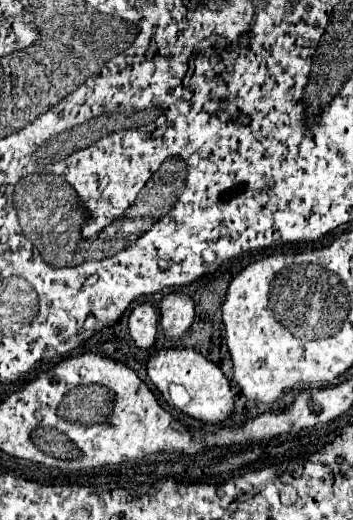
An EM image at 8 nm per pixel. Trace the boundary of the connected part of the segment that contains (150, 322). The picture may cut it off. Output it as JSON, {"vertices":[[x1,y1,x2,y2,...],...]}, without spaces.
{"vertices":[[136,304,132,308,128,328,130,328,130,338,134,340,136,348,144,352,154,352,158,314,150,304]]}

